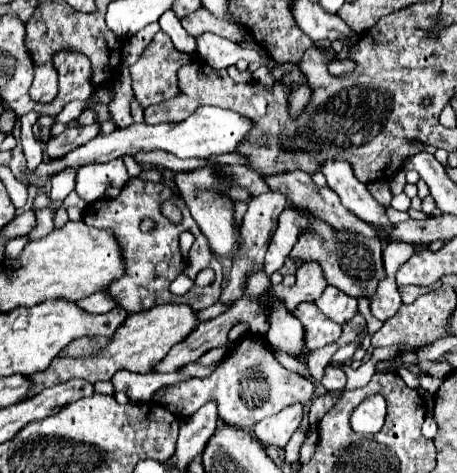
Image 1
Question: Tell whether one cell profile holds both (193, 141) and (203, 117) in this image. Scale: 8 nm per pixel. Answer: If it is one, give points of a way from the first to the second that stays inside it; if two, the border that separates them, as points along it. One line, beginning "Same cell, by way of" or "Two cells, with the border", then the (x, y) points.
Same cell, by way of (197, 129)

